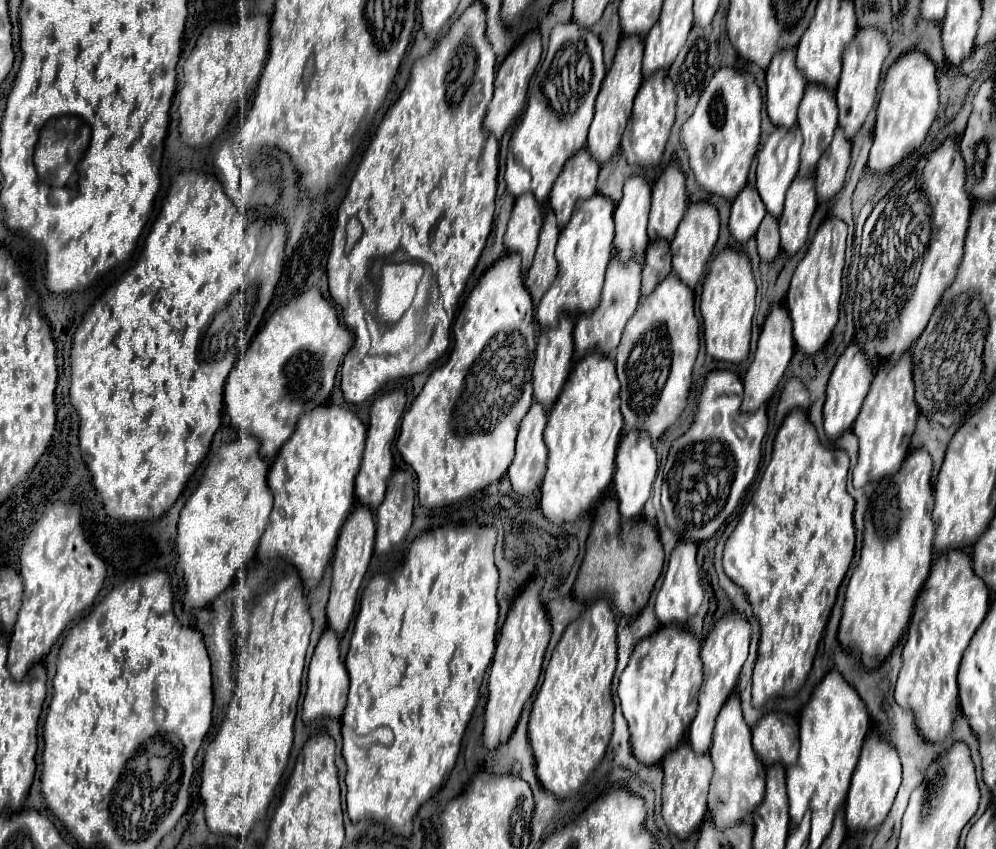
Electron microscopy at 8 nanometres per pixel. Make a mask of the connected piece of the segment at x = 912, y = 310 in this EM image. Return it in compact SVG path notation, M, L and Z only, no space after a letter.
M947 138L937 150L929 154L929 160L923 170L923 188L927 192L927 198L933 210L931 240L923 258L923 268L915 284L913 296L907 300L897 320L889 326L887 338L881 340L879 356L885 358L887 362L897 362L921 336L943 292L953 284L957 276L957 268L963 260L963 244L965 244L965 234L967 234L969 216L971 216L971 198L965 190L965 162L955 140Z

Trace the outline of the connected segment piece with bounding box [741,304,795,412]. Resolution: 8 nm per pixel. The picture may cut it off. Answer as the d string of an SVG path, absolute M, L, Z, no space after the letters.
M773 304L767 320L763 324L761 336L759 336L759 344L757 344L757 352L755 352L755 360L749 366L743 384L745 384L745 396L743 396L743 404L741 404L741 412L755 412L759 410L763 404L769 402L769 398L773 396L773 392L777 390L791 358L793 358L793 350L795 350L795 342L793 342L793 332L791 332L791 318L789 312L779 306Z

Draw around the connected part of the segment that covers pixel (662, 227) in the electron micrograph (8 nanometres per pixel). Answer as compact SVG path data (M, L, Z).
M671 162L653 186L653 204L649 214L649 238L673 240L675 230L687 210L685 174L677 162Z

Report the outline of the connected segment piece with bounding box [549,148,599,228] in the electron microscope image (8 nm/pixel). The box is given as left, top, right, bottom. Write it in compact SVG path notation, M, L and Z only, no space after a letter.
M585 148L579 150L575 158L567 160L567 166L555 180L549 196L549 206L557 216L559 228L567 226L579 200L587 200L597 192L597 174L599 164L591 160L591 154Z

